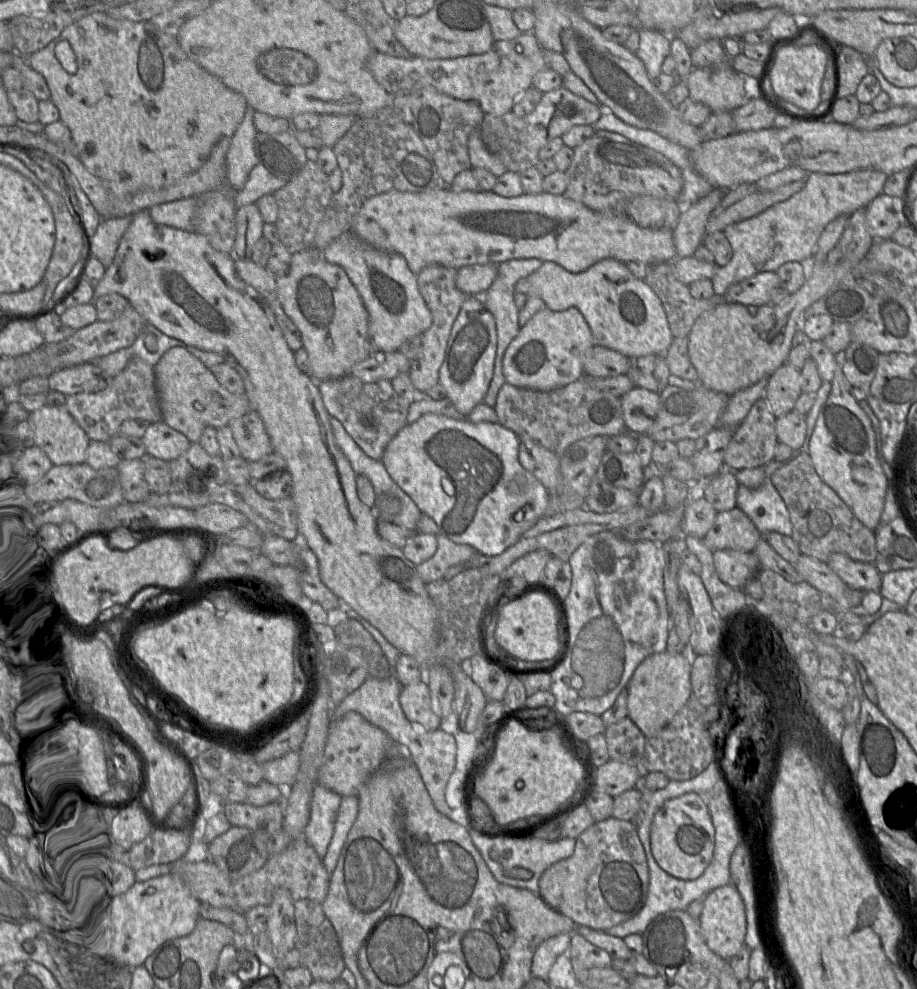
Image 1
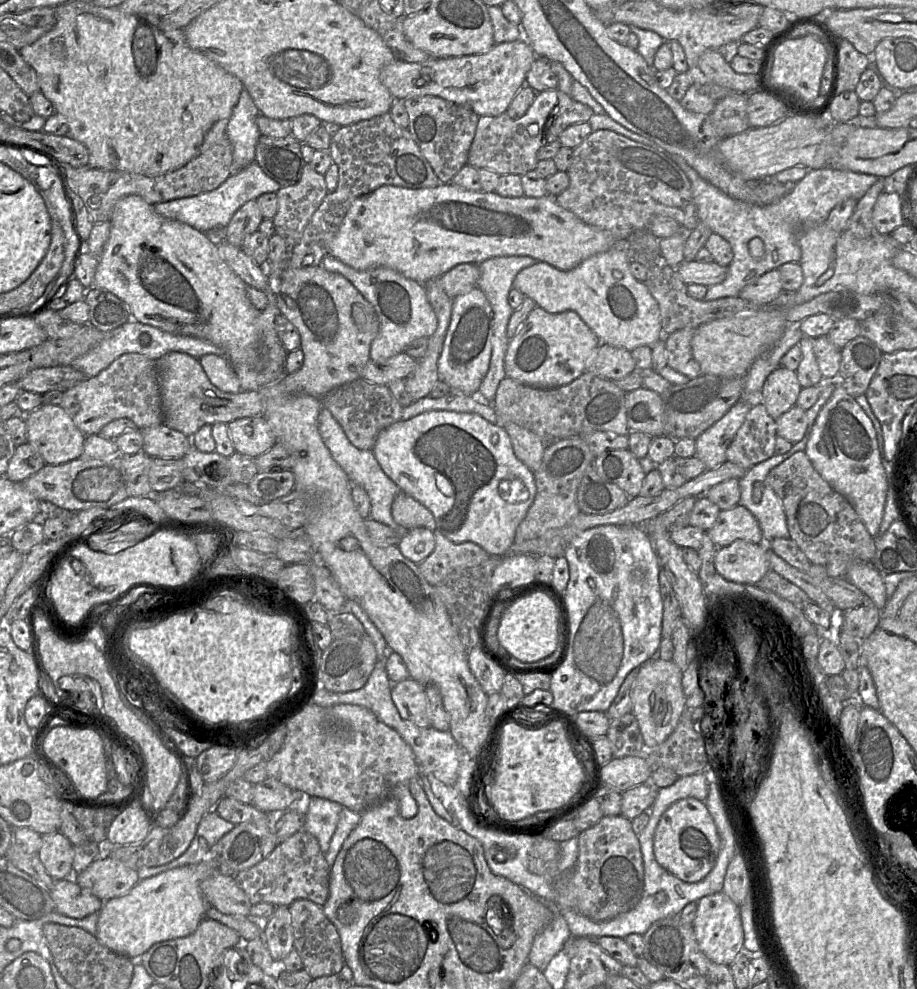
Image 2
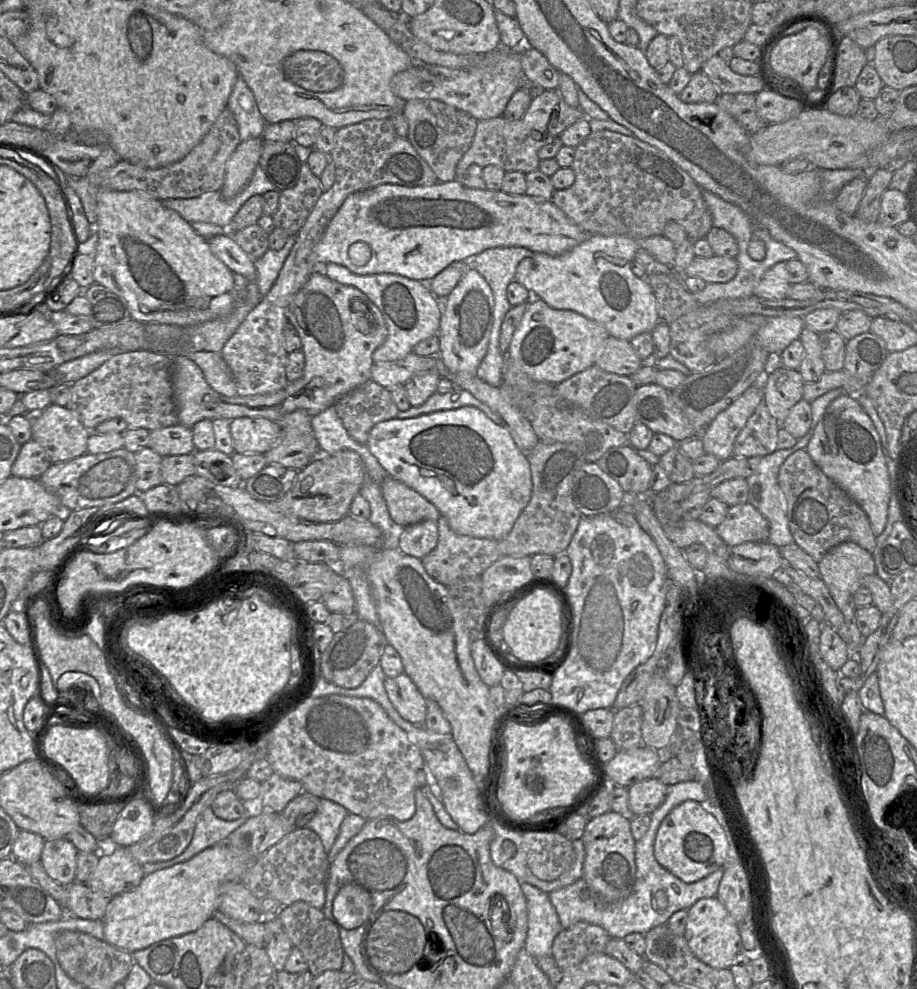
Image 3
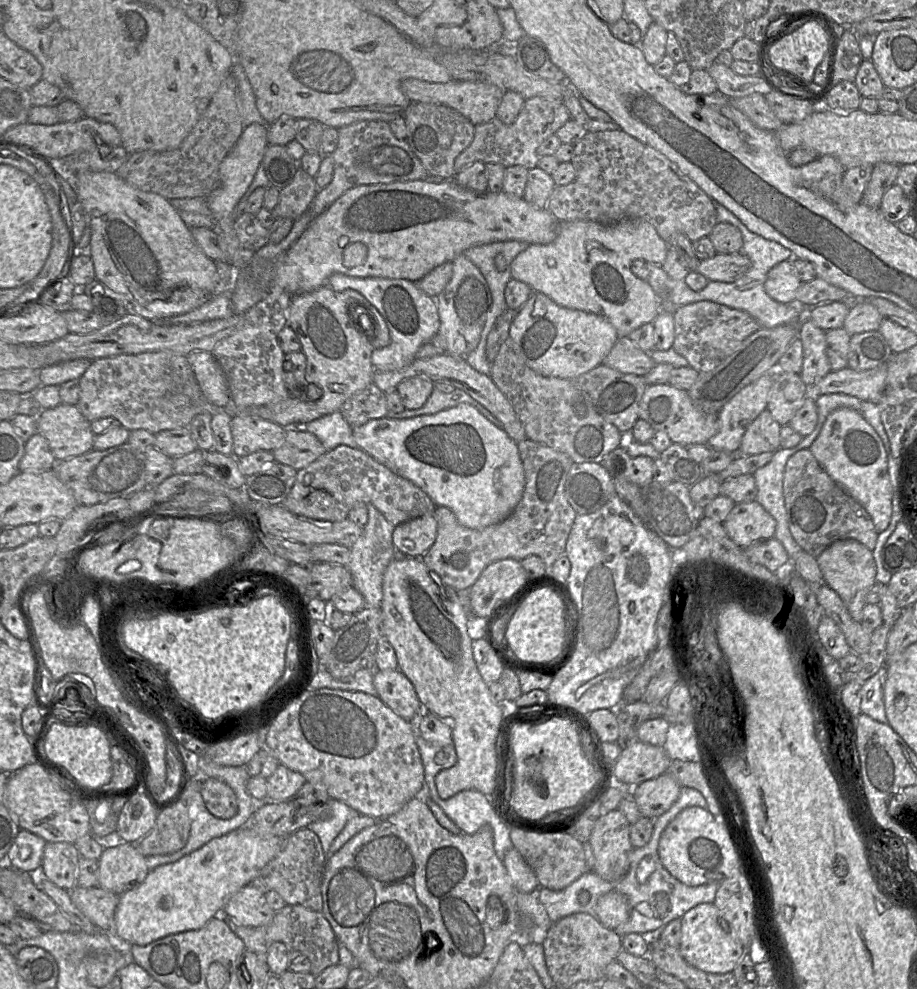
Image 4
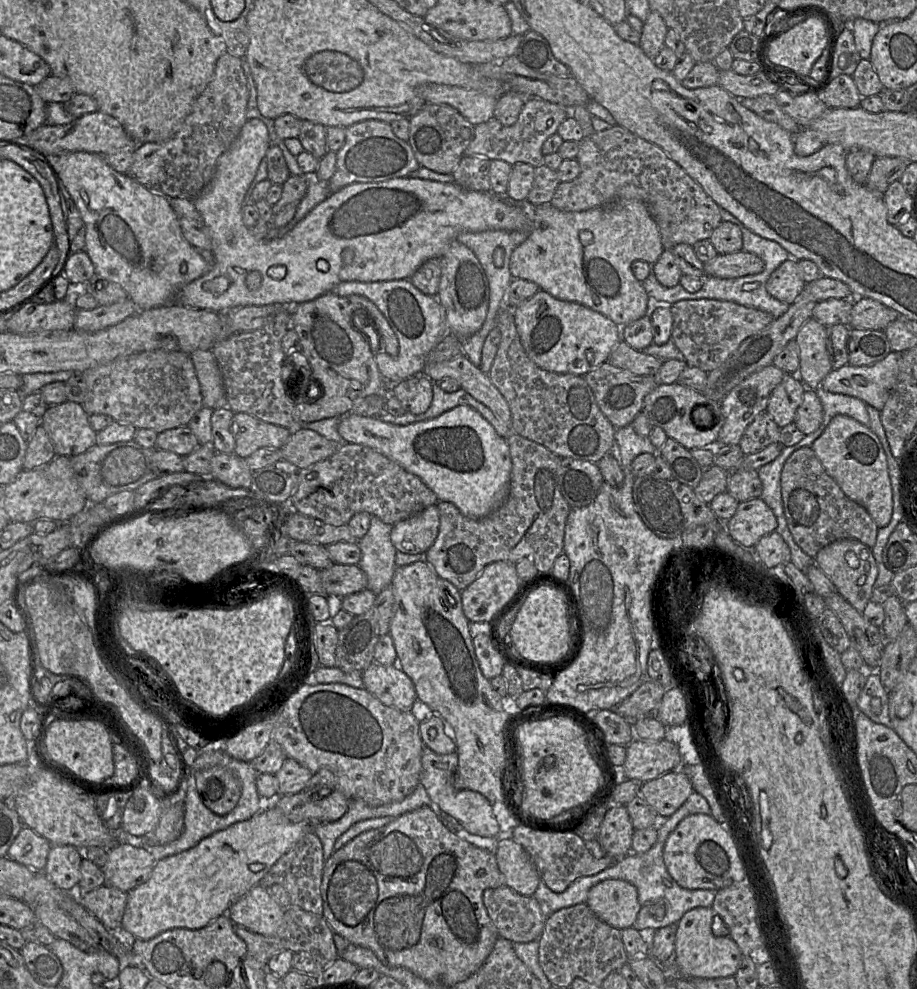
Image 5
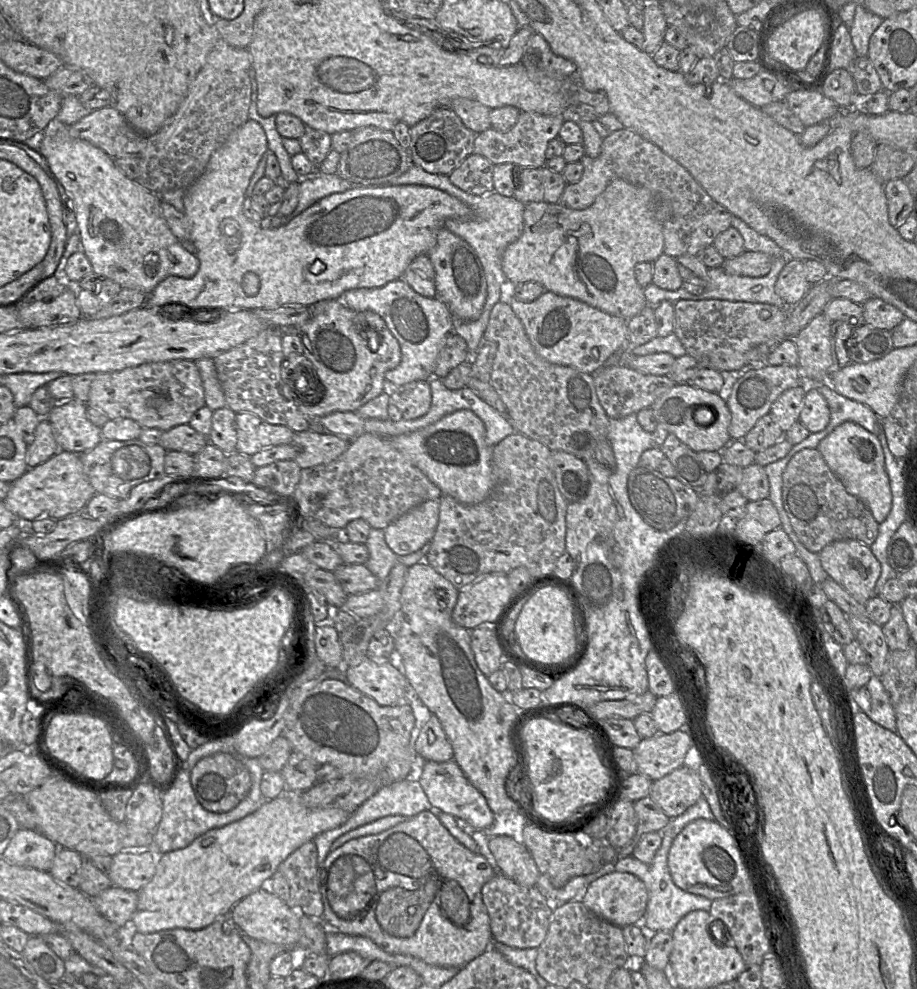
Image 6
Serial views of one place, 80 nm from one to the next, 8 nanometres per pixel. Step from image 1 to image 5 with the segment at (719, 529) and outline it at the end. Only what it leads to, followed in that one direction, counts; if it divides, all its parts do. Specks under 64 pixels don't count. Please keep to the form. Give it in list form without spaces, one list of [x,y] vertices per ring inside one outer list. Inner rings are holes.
[[[759,497],[739,502],[734,515],[727,521],[729,535],[739,544],[745,547],[753,547],[759,539],[773,531],[777,527],[777,520],[772,510]]]

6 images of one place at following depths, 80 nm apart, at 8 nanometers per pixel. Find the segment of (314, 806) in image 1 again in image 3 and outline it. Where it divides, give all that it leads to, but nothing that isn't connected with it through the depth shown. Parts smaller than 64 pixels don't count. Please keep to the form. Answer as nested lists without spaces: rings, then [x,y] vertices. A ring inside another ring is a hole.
[[[319,799],[315,815],[307,823],[321,839],[325,852],[330,852],[348,811],[338,803],[328,799]]]

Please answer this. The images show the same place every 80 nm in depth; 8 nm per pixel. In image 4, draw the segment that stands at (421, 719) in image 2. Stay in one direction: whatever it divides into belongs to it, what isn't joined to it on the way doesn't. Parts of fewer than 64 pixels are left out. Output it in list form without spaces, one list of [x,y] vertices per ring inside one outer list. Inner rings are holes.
[[[378,670],[373,678],[377,696],[393,712],[411,721],[421,703],[410,680],[399,670]]]

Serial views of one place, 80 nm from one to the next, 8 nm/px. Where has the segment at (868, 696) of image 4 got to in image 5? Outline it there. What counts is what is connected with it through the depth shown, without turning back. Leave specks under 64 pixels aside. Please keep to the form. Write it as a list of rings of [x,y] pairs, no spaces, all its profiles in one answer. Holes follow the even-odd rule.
[[[866,671],[868,678],[858,696],[857,706],[873,722],[892,728],[889,716],[889,693],[882,685],[876,671]]]

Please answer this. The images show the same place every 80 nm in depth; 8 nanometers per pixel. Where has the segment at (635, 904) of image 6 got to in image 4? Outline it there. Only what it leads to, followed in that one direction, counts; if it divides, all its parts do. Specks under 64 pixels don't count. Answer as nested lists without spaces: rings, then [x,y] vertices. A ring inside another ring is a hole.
[[[612,890],[598,898],[594,916],[603,926],[614,930],[629,919],[630,906],[622,894]]]

